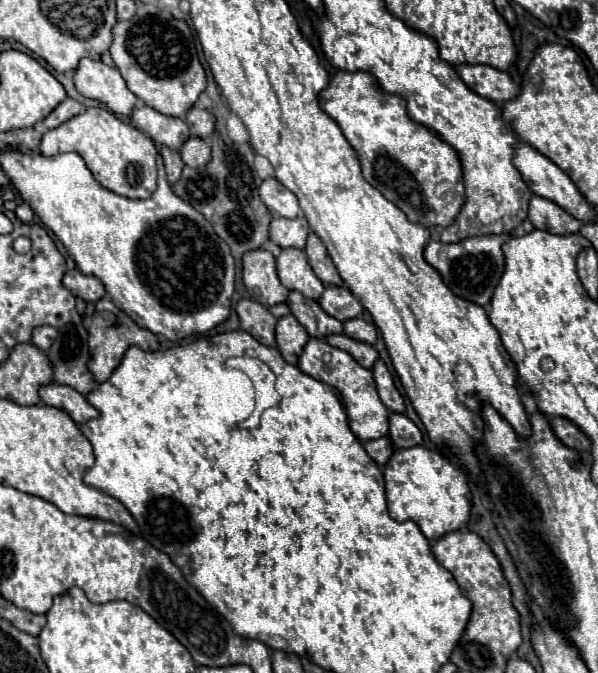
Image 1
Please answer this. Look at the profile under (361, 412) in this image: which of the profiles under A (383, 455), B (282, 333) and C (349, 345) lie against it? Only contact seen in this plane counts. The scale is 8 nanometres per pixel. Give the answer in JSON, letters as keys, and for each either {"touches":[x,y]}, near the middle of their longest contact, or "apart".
{"A":{"touches":[375,439]},"B":{"touches":[302,351]},"C":{"touches":[348,354]}}

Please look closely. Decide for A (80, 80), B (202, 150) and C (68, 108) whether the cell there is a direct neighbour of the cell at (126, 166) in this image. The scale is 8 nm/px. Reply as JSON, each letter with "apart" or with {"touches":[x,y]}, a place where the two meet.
{"A":{"touches":[113,112]},"B":"apart","C":{"touches":[67,120]}}

